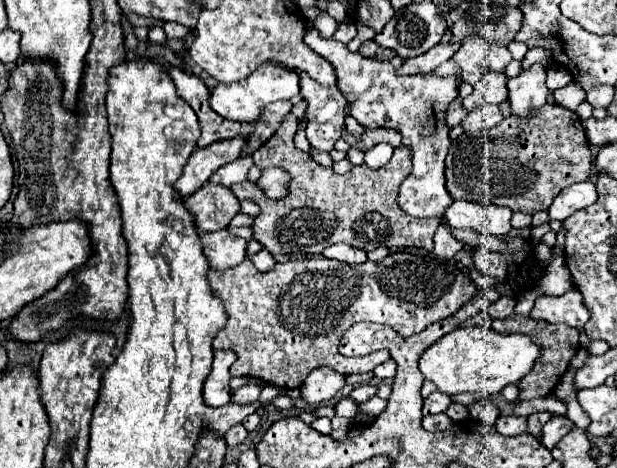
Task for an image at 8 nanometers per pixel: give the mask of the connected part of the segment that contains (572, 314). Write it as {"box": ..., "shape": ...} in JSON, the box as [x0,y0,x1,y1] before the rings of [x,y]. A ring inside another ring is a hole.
{"box":[532,289,588,327],"shape":[[[578,289],[568,291],[562,297],[540,297],[536,299],[532,317],[548,323],[566,323],[570,327],[582,327],[588,321],[588,309]]]}

